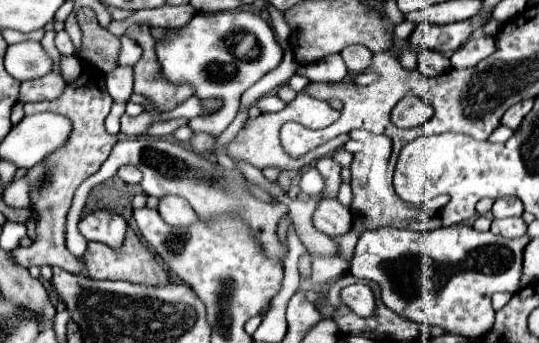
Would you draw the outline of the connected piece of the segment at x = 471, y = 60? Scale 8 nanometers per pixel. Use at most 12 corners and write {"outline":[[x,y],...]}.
{"outline":[[471,35],[453,55],[453,67],[473,67],[495,51],[487,35]]}

